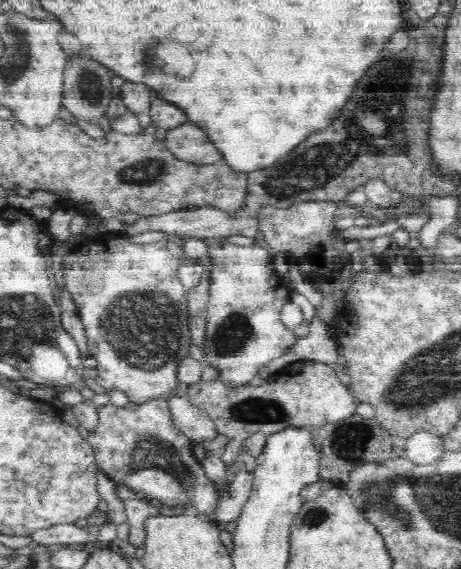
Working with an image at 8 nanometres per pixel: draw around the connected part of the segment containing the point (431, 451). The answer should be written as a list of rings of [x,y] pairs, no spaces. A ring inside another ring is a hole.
[[[417,431],[406,439],[404,451],[414,465],[428,465],[444,457],[444,442],[427,431]]]

